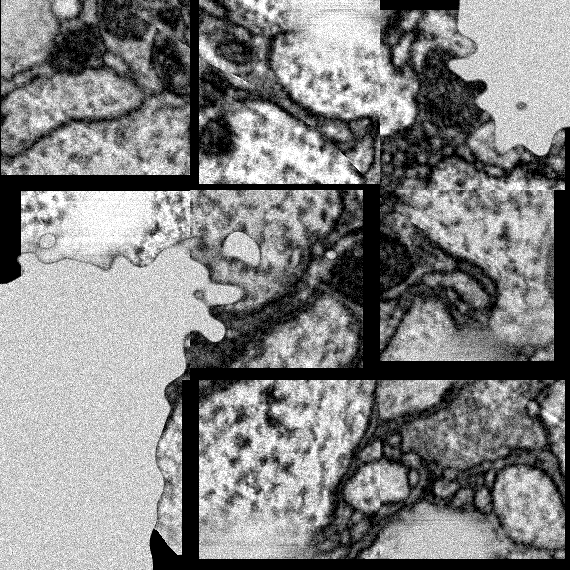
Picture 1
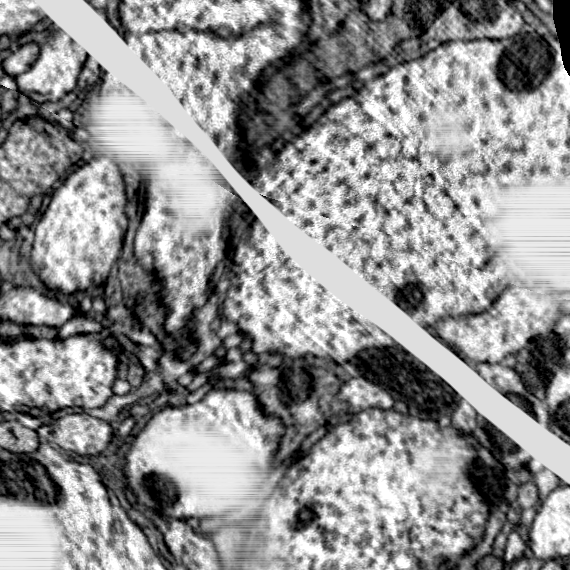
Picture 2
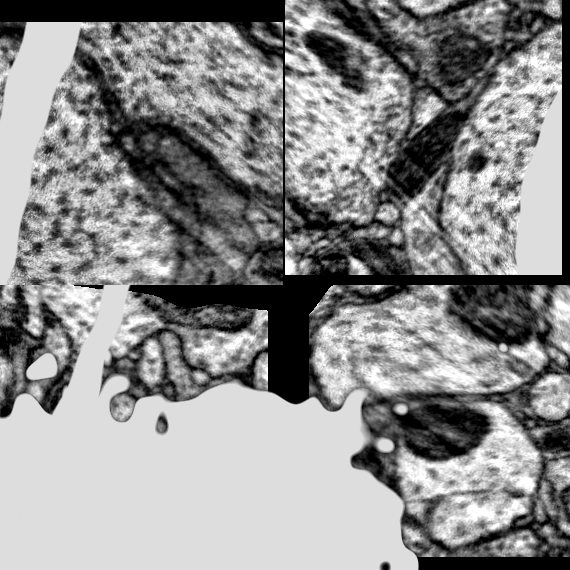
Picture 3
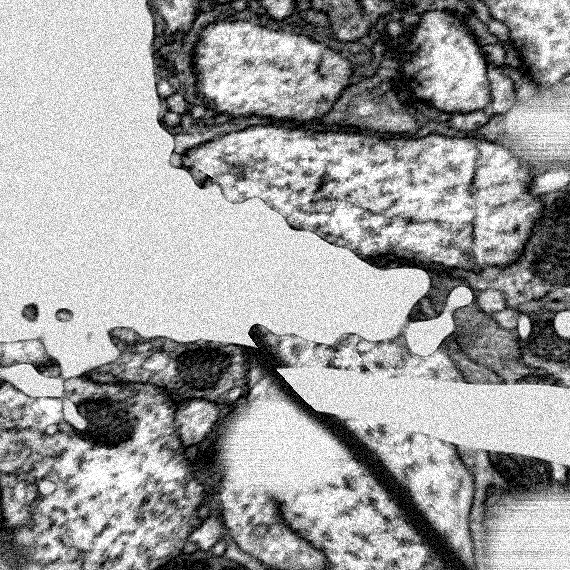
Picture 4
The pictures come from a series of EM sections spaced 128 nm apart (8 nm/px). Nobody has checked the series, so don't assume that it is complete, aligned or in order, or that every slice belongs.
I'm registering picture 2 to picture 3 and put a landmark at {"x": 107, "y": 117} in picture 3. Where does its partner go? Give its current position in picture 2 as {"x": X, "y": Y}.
{"x": 253, "y": 176}

